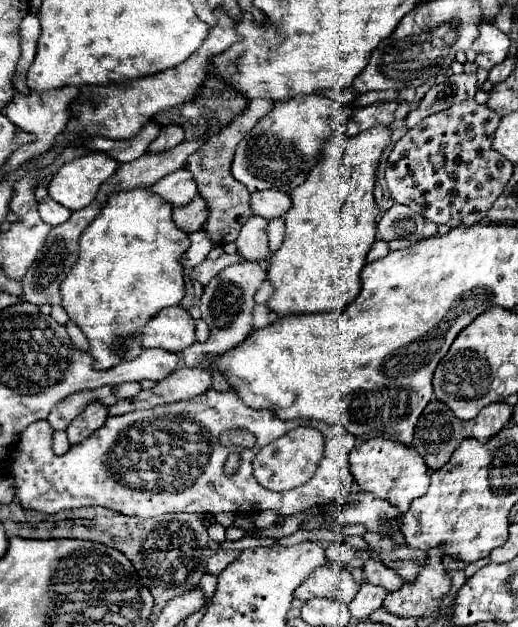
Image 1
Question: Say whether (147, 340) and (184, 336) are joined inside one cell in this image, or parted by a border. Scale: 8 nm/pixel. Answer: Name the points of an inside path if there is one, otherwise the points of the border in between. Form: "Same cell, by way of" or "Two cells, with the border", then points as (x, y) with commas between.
Same cell, by way of (185, 342)

